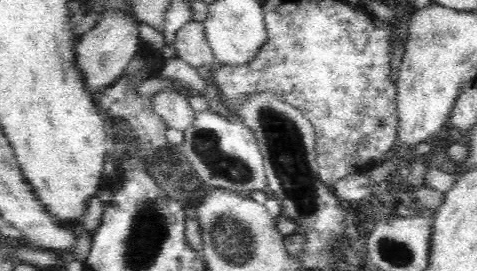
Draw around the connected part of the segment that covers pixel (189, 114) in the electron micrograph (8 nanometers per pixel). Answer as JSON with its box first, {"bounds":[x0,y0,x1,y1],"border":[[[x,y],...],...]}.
{"bounds":[152,88,195,130],"border":[[[161,88],[152,96],[153,111],[163,118],[167,126],[187,130],[195,120],[195,111],[189,105],[187,95],[173,88]]]}

